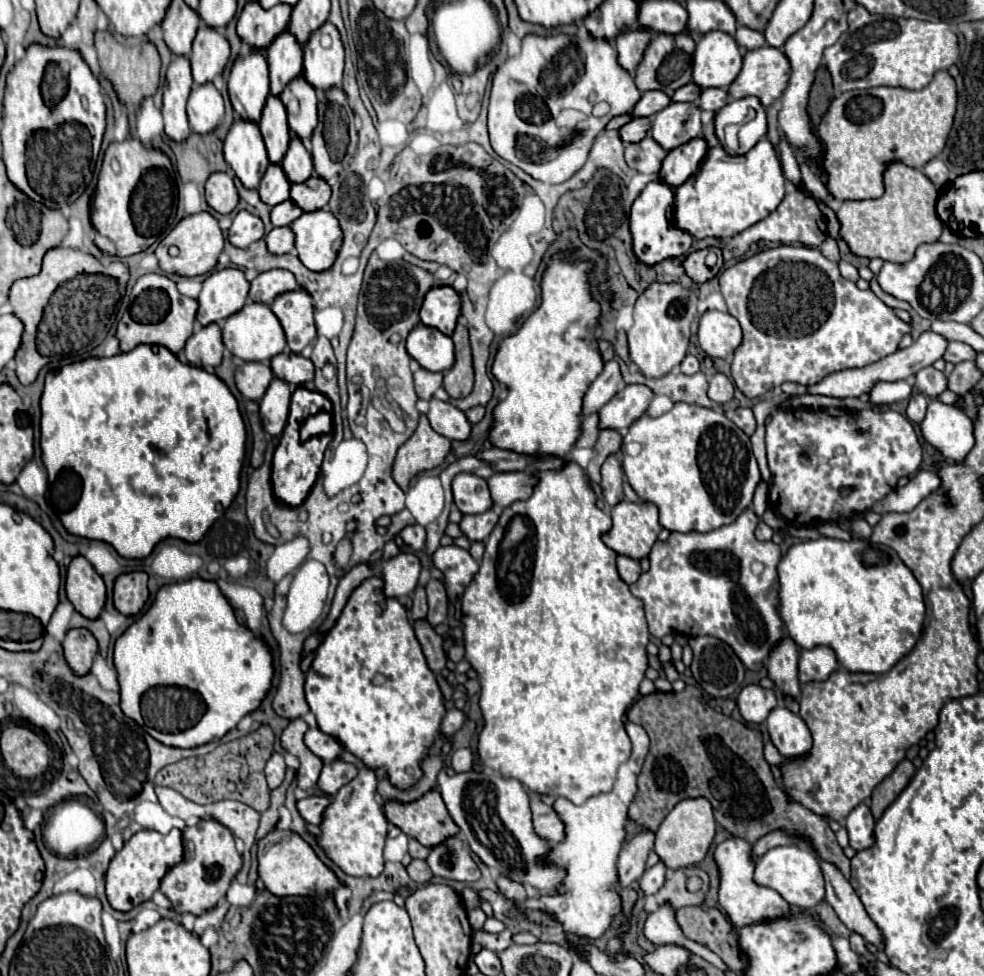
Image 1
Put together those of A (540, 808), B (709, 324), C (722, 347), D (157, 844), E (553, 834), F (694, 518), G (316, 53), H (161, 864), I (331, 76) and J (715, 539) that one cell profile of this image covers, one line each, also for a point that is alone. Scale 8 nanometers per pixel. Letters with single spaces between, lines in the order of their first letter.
A E
B C
D H
F
G I
J

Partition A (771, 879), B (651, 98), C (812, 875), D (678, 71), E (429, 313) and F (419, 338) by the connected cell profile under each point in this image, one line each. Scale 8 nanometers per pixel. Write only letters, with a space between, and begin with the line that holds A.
A C
B
D
E
F

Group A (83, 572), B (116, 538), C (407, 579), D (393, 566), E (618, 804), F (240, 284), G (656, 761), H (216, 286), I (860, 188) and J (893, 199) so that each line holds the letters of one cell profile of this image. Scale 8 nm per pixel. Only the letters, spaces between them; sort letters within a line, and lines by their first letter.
A
B
C D
E
F H
G
I
J

